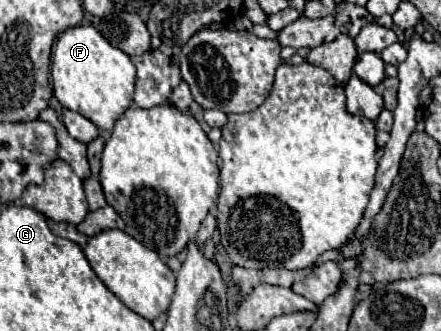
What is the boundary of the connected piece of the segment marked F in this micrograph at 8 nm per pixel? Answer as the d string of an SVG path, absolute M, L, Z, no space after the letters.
M93 25L71 27L57 37L51 55L51 77L53 93L59 103L81 113L103 131L111 131L115 121L133 101L135 65L131 57L107 43Z

